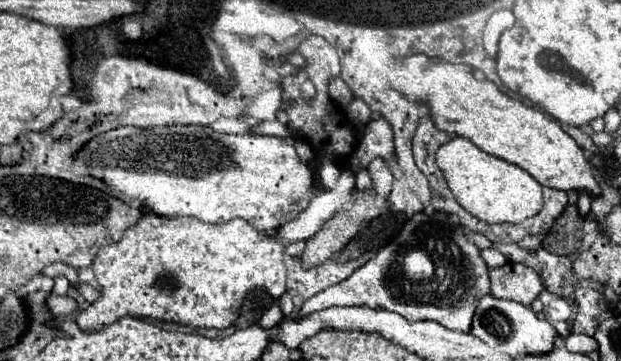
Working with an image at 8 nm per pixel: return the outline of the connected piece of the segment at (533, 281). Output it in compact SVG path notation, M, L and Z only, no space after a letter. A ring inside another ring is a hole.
M508 262L500 268L492 268L490 282L492 294L496 298L516 300L524 306L530 306L532 300L536 300L544 290L544 280L534 268L514 262Z

